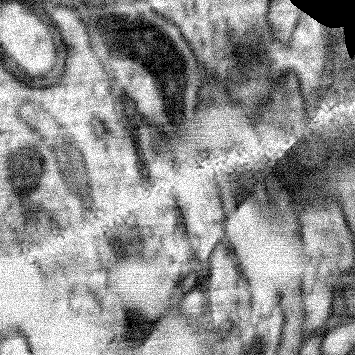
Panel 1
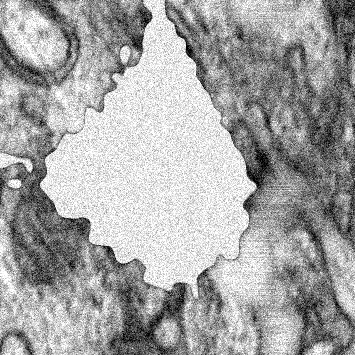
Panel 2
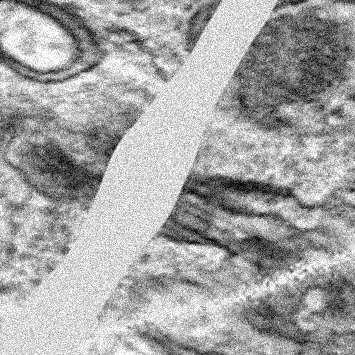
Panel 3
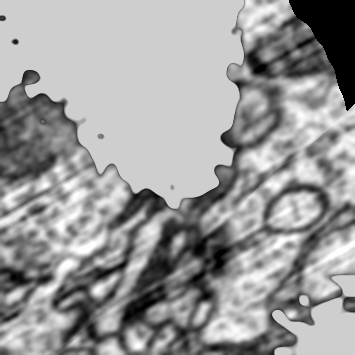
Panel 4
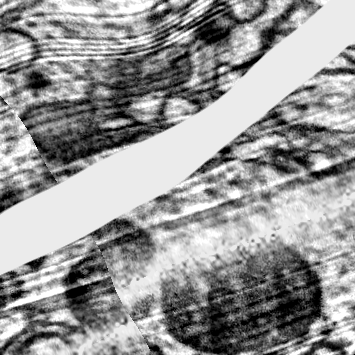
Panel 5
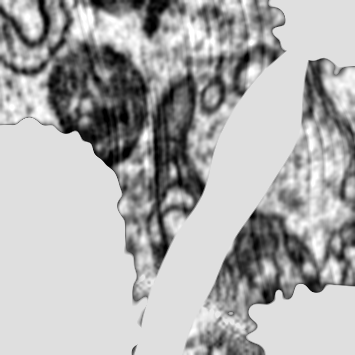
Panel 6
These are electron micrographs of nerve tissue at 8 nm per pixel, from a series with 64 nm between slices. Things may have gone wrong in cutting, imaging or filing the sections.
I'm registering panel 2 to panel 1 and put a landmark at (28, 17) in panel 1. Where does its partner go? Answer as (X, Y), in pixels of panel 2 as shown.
(29, 11)

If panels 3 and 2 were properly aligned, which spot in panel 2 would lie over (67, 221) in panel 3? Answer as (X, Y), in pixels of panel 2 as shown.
(212, 41)

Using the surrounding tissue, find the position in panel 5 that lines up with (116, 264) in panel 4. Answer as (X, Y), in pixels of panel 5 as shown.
(178, 99)

